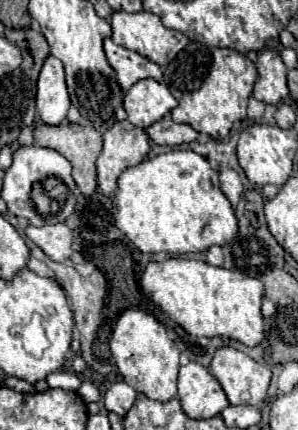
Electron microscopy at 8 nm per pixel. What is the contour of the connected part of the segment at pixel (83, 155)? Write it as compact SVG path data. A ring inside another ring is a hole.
M36 124L34 126L34 140L40 146L52 148L60 152L68 162L72 164L72 178L80 192L84 196L90 196L96 192L96 158L102 150L102 134L92 128L92 126L80 126L80 124L58 124L58 126L48 126L48 124Z

